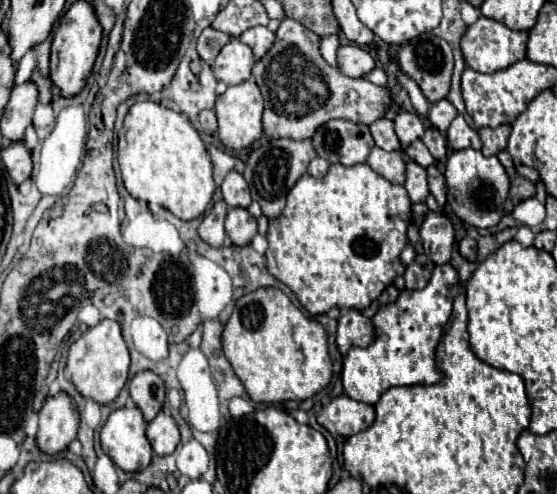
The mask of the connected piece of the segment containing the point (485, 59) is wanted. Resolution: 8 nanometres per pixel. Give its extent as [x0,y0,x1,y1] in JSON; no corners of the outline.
[462,17,528,73]

